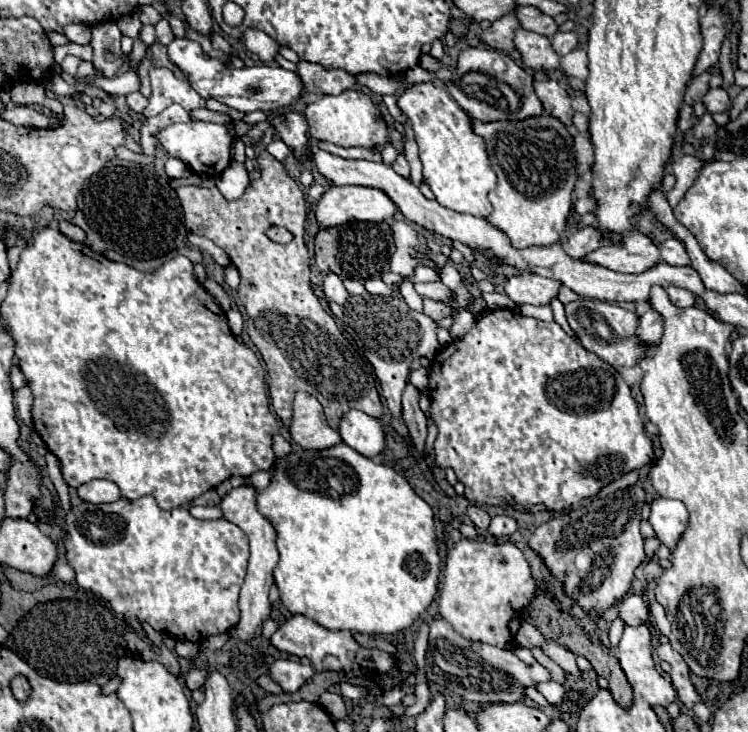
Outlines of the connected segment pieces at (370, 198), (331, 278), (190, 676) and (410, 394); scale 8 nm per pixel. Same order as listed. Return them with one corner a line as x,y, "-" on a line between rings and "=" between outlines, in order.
363,185
329,187
317,201
317,221
323,227
343,225
347,221
385,221
395,217
397,205
381,189
=
329,273
325,277
325,283
323,283
323,291
325,291
325,297
329,301
335,301
337,305
345,305
345,301
351,297
347,293
347,289
343,287
343,281
335,275
335,273
=
191,669
189,673
187,673
187,677
185,677
185,683
187,683
187,687
191,689
191,691
195,691
195,689
201,689
203,685
205,685
205,681
207,681
207,677
209,677
209,671
207,669
=
407,383
403,391
403,417
409,427
409,435
415,443
415,457
423,459
423,445
427,438
427,418
419,407
419,389

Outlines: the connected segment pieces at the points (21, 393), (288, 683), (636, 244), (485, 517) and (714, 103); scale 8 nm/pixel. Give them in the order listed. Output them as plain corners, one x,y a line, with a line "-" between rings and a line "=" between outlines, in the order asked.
25,385
15,391
15,405
17,405
17,415
19,419
27,425
27,427
33,427
33,417
31,417
31,405
33,405
33,395
31,395
31,389
28,385
=
279,659
269,665
271,679
283,687
287,693
295,693
305,681
311,679
311,671
315,671
311,665
303,665
299,661
291,659
=
637,229
623,233
615,243
603,243
597,251
585,257
589,263
603,265
621,273
643,273
661,261
659,247
653,239
=
469,505
469,507
467,507
467,515
469,515
469,519
473,521
473,525
475,525
477,529
485,531
485,529
489,527
491,517
489,517
489,513
487,513
485,509
481,509
481,507
477,507
477,505
=
721,87
719,89
709,89
703,103
705,103
707,111
711,111
711,113
725,113
725,111
731,109
731,99
729,99
727,91
721,89

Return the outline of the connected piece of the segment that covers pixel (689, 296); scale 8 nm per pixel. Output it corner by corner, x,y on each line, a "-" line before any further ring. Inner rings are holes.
667,287
667,295
679,307
693,307
695,303
695,295
683,287

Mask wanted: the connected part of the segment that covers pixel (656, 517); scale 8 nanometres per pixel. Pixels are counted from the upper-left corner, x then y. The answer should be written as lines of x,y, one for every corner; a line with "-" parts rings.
657,497
653,501
649,521
661,543
667,545
669,549
675,549
679,537
687,529
687,507
681,501

